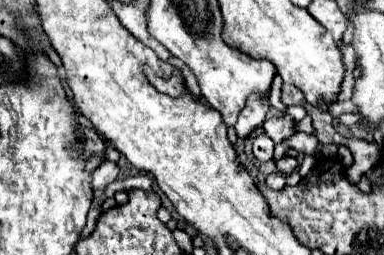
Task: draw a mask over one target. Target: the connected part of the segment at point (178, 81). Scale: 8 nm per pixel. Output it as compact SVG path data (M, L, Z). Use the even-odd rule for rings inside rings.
M145 66L145 76L147 76L147 80L149 80L159 92L165 92L165 94L169 94L169 96L181 96L181 92L183 92L183 78L181 78L181 72L179 72L179 70L175 70L169 80L163 80L163 78L155 76L149 66Z

